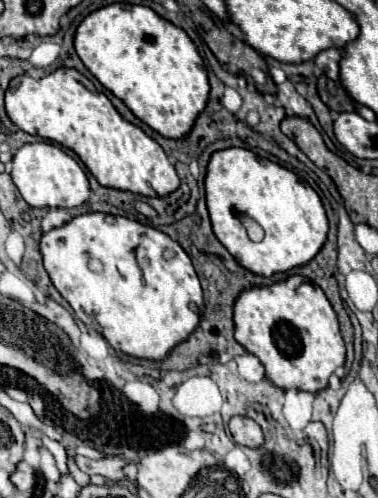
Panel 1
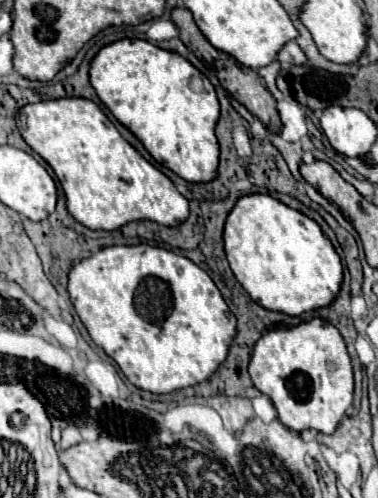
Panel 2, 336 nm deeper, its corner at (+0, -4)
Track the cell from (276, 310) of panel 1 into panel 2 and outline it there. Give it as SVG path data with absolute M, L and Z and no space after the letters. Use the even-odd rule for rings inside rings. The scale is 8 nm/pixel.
M310 318L290 328L270 328L254 344L250 378L272 400L278 420L296 432L314 428L332 434L354 398L354 376L346 344L338 328L322 318Z

